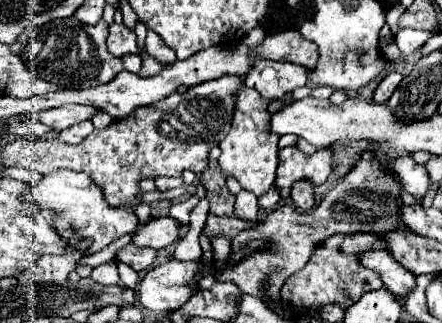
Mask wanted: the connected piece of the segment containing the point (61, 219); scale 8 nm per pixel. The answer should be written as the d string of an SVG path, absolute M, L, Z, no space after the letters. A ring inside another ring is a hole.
M67 169L43 175L37 185L29 185L29 191L21 199L37 205L39 209L47 209L55 213L53 227L57 229L63 243L77 243L81 239L89 239L93 241L93 251L105 249L111 241L131 233L137 227L137 215L133 209L107 207L103 193L99 191L99 187L95 187L95 183L89 181L87 175Z

